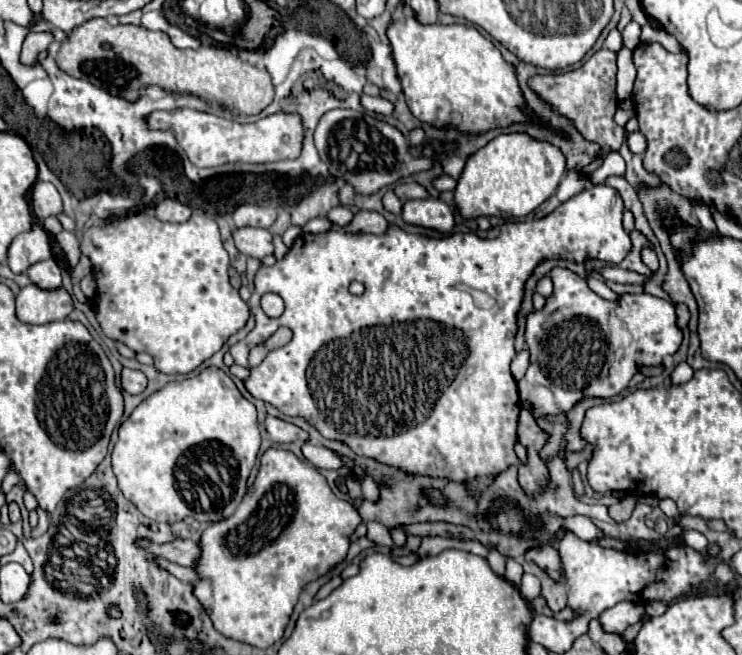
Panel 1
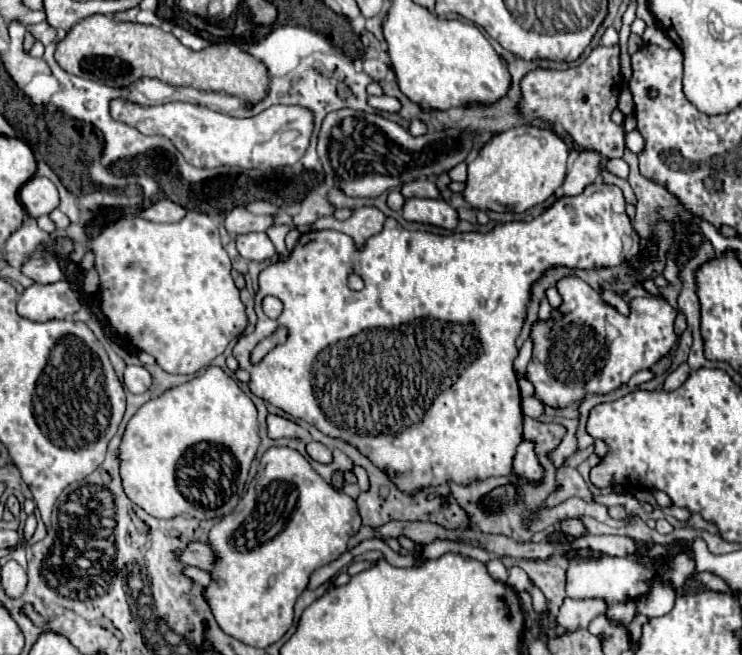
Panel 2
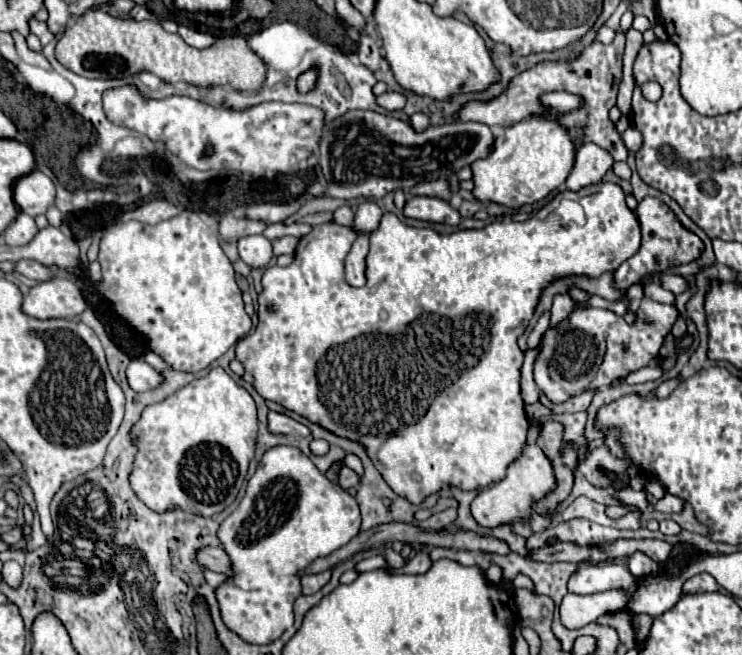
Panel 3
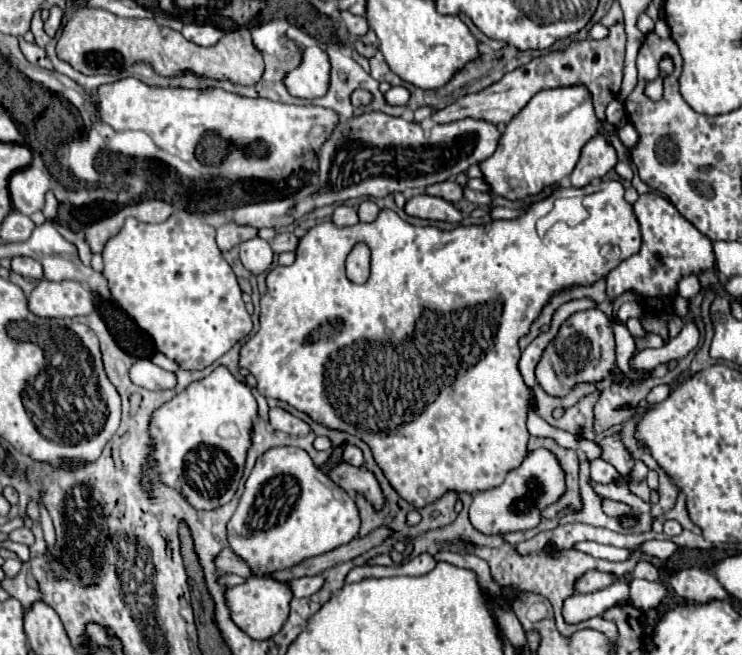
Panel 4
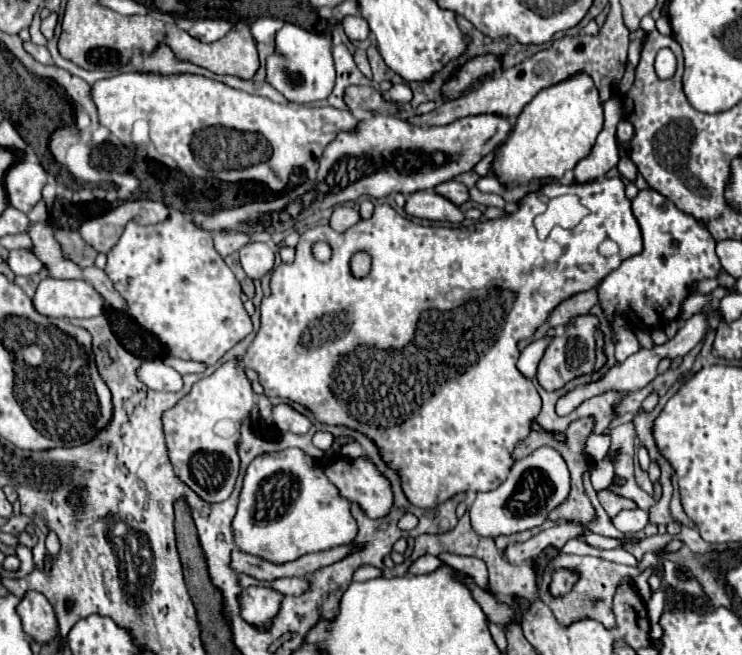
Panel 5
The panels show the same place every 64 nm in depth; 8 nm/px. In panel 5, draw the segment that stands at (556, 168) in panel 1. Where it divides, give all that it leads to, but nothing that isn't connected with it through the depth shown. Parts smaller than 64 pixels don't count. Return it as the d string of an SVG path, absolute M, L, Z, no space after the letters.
M576 74L556 86L540 90L530 104L518 114L510 136L496 150L490 166L492 176L502 186L524 184L534 178L560 180L566 170L574 168L584 156L588 156L598 132L604 128L602 104L598 102L596 86L586 74Z

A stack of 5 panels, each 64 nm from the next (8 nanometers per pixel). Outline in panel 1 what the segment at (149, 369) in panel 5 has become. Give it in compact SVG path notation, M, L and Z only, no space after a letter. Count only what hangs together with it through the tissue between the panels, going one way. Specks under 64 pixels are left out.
M124 368L122 376L120 376L120 384L122 384L124 392L128 392L128 394L140 394L146 388L148 380L146 380L146 376L142 372Z

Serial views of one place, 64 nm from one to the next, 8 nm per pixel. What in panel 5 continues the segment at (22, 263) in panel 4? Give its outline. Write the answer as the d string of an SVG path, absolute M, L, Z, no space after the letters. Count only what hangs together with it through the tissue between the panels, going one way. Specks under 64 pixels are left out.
M22 248L20 250L10 250L8 266L18 276L32 276L32 274L38 274L42 270L40 260L36 260L36 256L32 256L32 252L24 252Z

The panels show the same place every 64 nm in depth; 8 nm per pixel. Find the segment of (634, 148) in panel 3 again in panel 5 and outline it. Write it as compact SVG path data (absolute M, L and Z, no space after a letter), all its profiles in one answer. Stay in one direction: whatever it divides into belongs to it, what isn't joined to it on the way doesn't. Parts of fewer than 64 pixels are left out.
M622 120L622 122L618 124L618 142L626 146L626 144L632 140L632 136L634 136L632 124L630 124L628 120Z

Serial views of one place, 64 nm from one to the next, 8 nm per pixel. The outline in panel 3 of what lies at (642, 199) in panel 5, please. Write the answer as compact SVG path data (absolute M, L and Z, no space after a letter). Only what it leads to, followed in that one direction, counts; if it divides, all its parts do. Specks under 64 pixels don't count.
M644 198L640 204L638 204L638 210L636 210L636 216L640 220L640 226L642 226L642 246L638 250L638 254L634 254L632 258L628 258L616 272L614 272L614 278L616 278L616 286L618 288L628 288L648 276L644 274L654 274L654 272L660 272L660 270L666 270L668 266L674 266L674 264L684 264L684 262L690 262L694 258L700 256L702 252L702 242L696 234L688 232L686 228L682 228L672 210L662 204L658 198Z

